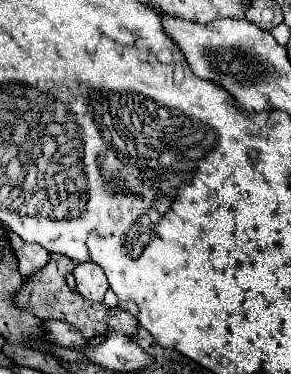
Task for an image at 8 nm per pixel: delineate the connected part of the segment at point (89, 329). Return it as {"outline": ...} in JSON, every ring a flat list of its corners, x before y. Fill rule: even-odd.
{"outline":[[50,255,50,263,40,269,38,273,30,275,24,283,24,287,16,293,16,305,20,309,30,311,32,315,40,317,40,319,58,319,58,321,66,321,70,325,74,325,76,329,82,331,82,335,90,341,94,337,106,337,112,329,120,331,122,335,128,337,136,337,138,333,138,321,134,315,130,315,124,309,114,309,114,315,110,315,110,309,104,303,94,303,94,301,86,301,84,297,80,297,76,291,72,291,66,285,66,275,74,269,74,263,66,257,66,255]]}

